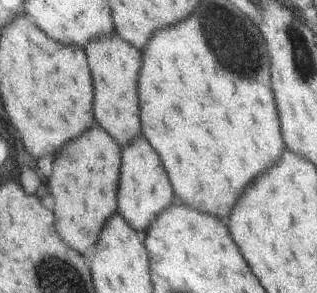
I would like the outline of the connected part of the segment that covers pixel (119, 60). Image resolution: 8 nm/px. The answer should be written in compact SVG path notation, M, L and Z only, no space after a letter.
M117 34L109 38L97 38L93 44L87 44L89 64L93 64L93 80L97 80L97 104L93 104L93 112L97 112L97 122L103 128L113 132L113 138L127 144L139 134L139 98L137 98L137 78L141 70L141 52L131 44L121 40Z

